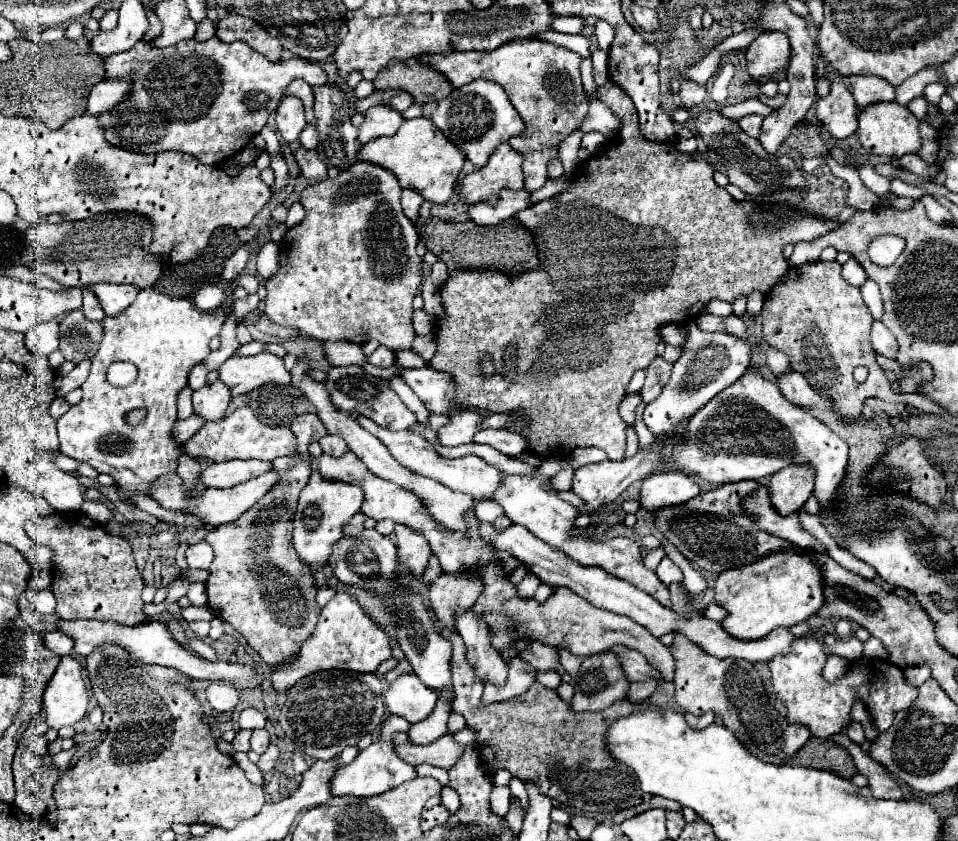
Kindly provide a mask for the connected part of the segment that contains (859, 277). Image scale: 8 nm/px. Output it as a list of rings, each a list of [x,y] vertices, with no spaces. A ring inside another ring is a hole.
[[[848,259],[844,265],[842,265],[842,277],[850,283],[850,285],[856,285],[856,287],[862,287],[864,281],[868,279],[864,269],[860,267],[860,263],[856,259]]]

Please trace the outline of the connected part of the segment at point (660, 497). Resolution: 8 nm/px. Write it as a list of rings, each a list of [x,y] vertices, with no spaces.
[[[658,473],[644,479],[640,489],[640,507],[654,513],[662,507],[682,505],[696,495],[700,495],[696,479],[684,473]]]

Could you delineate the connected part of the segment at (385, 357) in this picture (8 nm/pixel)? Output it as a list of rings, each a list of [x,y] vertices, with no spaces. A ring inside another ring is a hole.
[[[378,347],[370,357],[368,361],[372,365],[378,365],[378,367],[390,367],[394,365],[394,353],[390,349],[384,349],[384,347]]]

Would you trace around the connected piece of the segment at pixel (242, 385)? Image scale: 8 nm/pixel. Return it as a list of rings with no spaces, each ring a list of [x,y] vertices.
[[[268,351],[252,357],[230,357],[218,371],[220,379],[232,389],[234,397],[258,389],[264,383],[290,383],[290,373],[286,371],[284,361]]]

